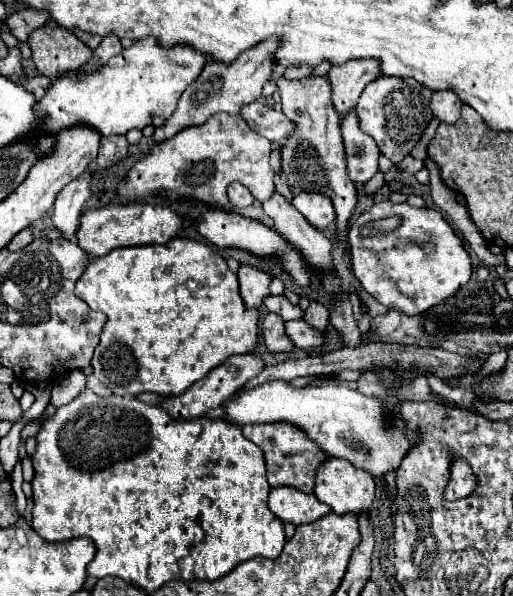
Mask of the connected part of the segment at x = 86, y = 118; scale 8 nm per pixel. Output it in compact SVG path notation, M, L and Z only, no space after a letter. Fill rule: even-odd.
M155 36L141 38L113 56L99 72L83 76L83 80L75 74L59 78L37 102L37 112L47 114L45 124L51 132L59 132L73 124L89 124L101 136L127 134L133 128L143 130L151 124L153 116L169 118L175 112L179 96L195 82L207 62L209 56L197 52L193 46L175 44L165 48Z

